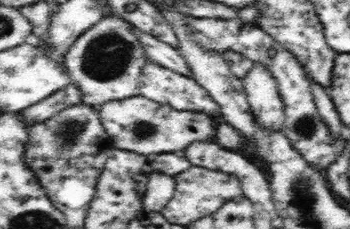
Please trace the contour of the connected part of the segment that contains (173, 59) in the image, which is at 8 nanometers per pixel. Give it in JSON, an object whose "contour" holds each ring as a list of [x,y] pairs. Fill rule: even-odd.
{"contour":[[[132,26],[131,31],[139,38],[139,42],[145,47],[146,55],[152,62],[193,78],[179,48],[174,48],[150,34],[141,32],[136,26]]]}

